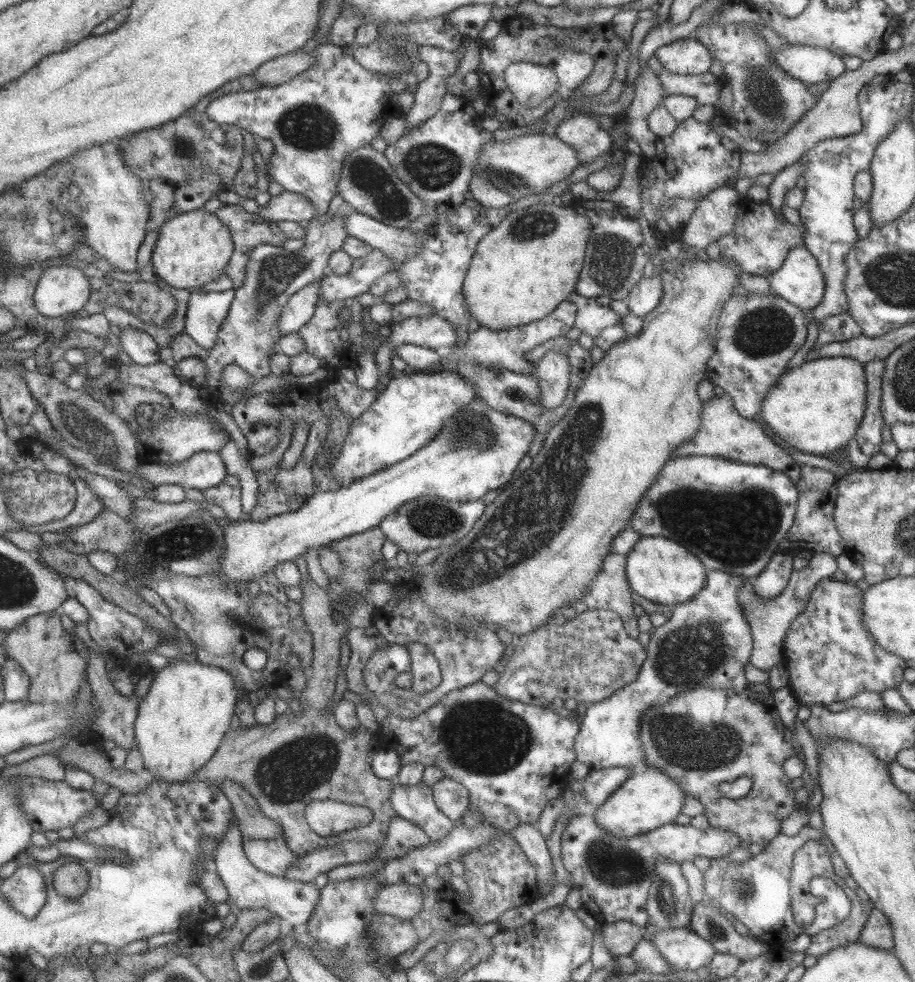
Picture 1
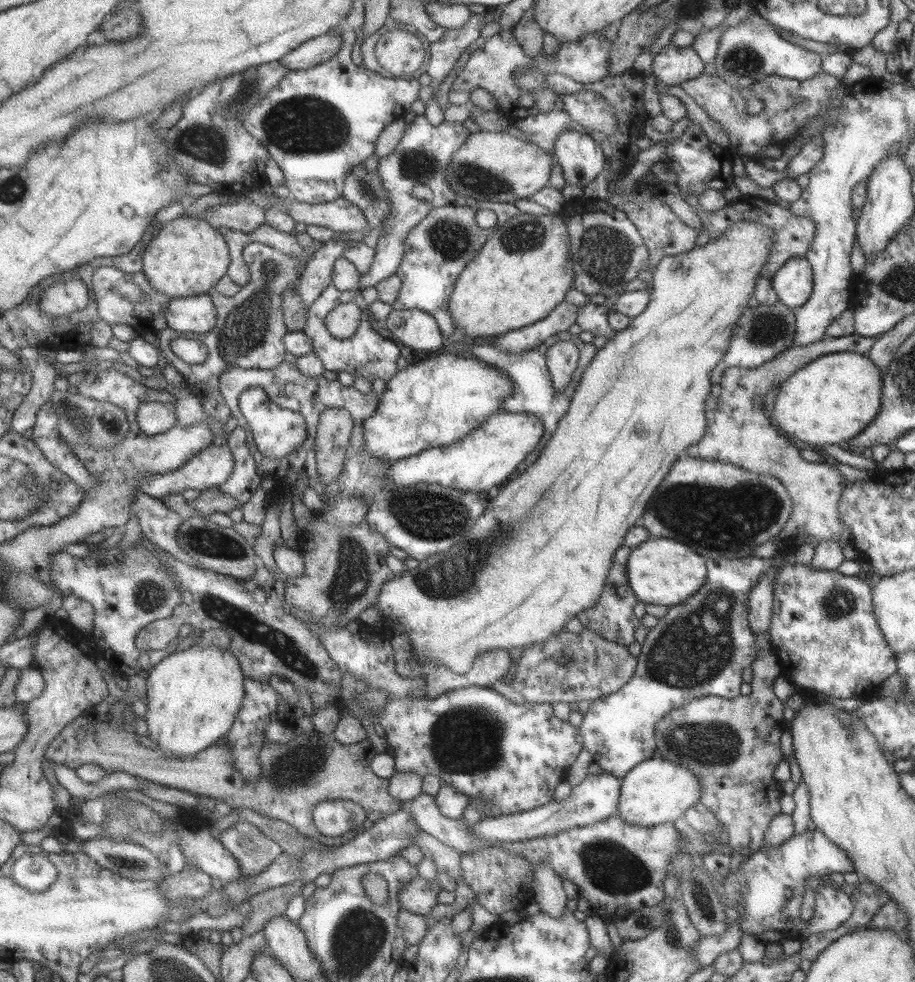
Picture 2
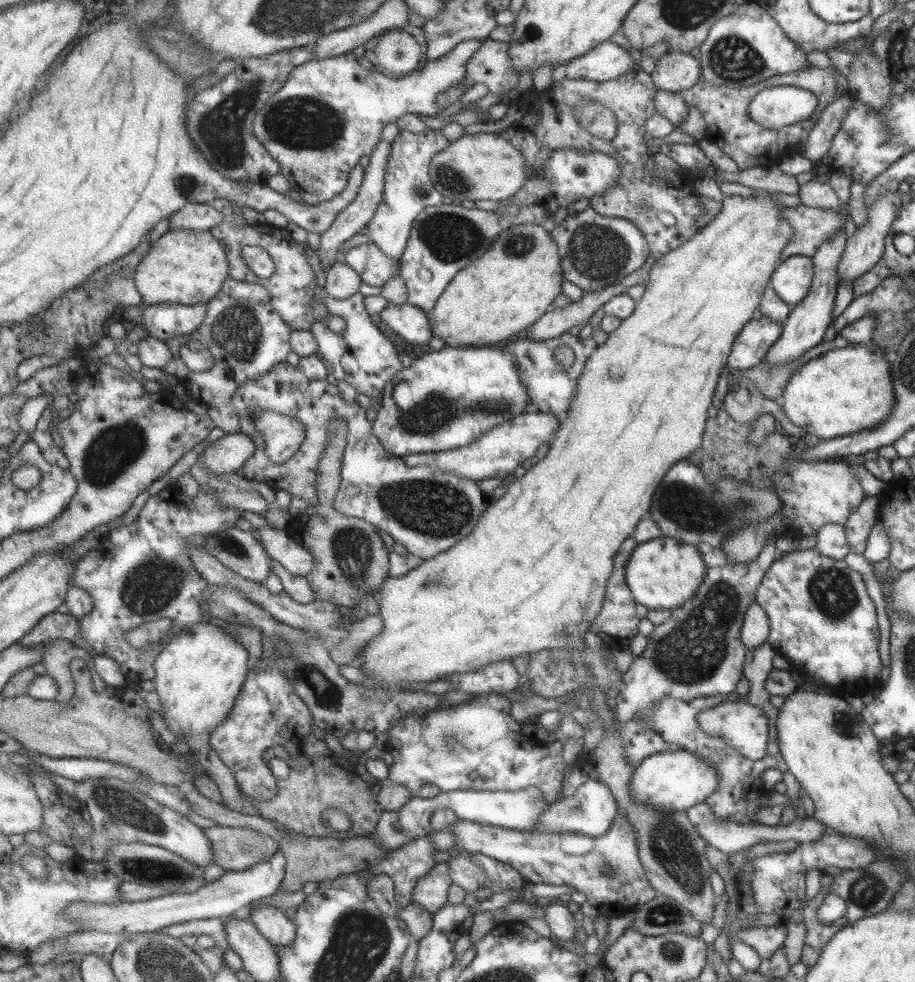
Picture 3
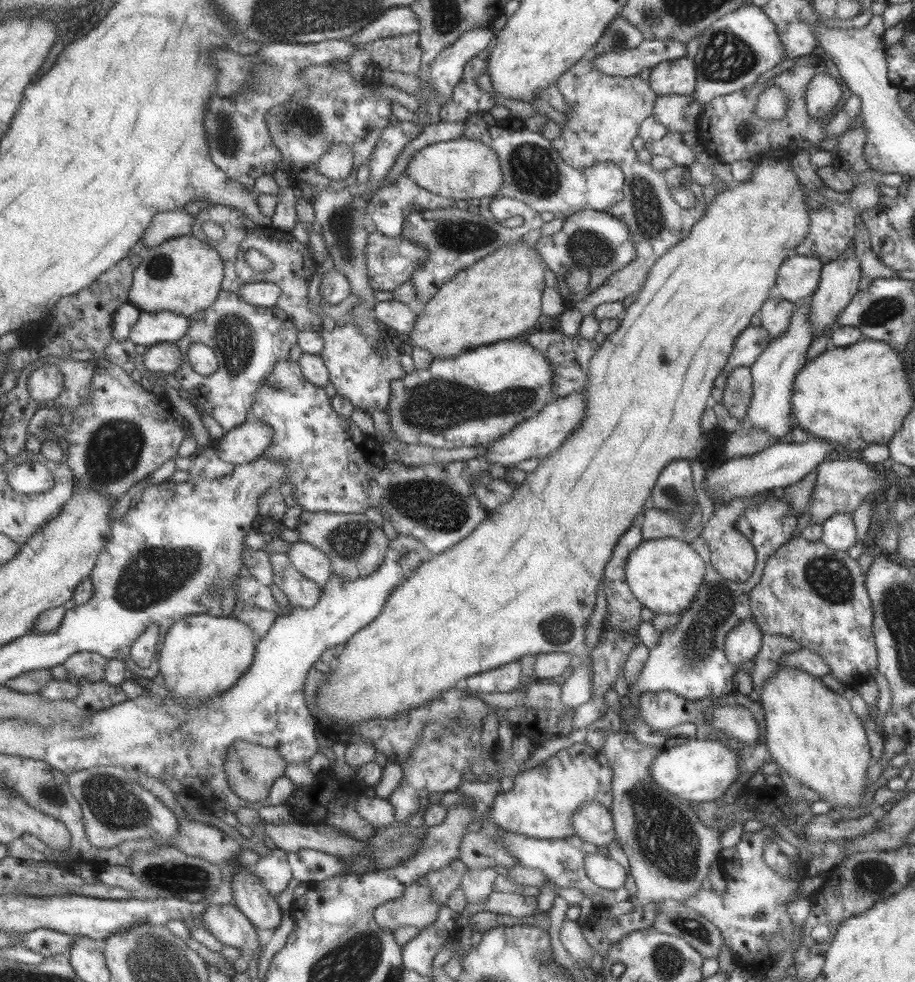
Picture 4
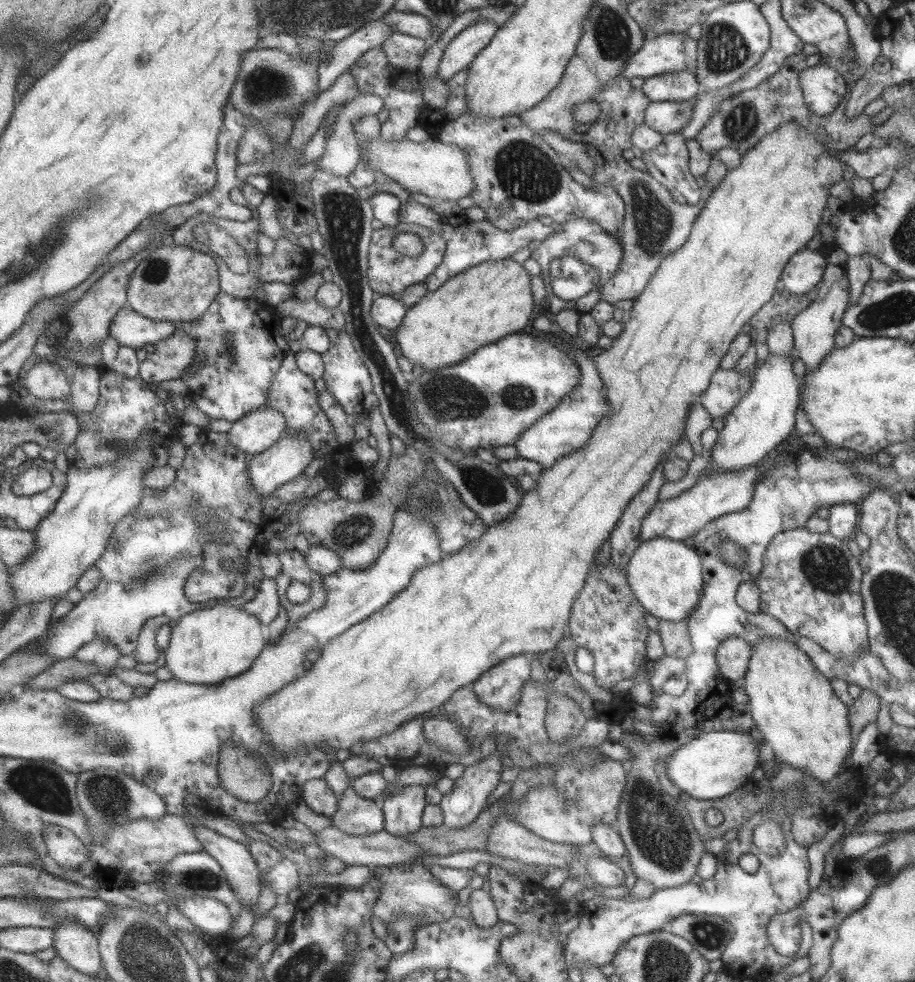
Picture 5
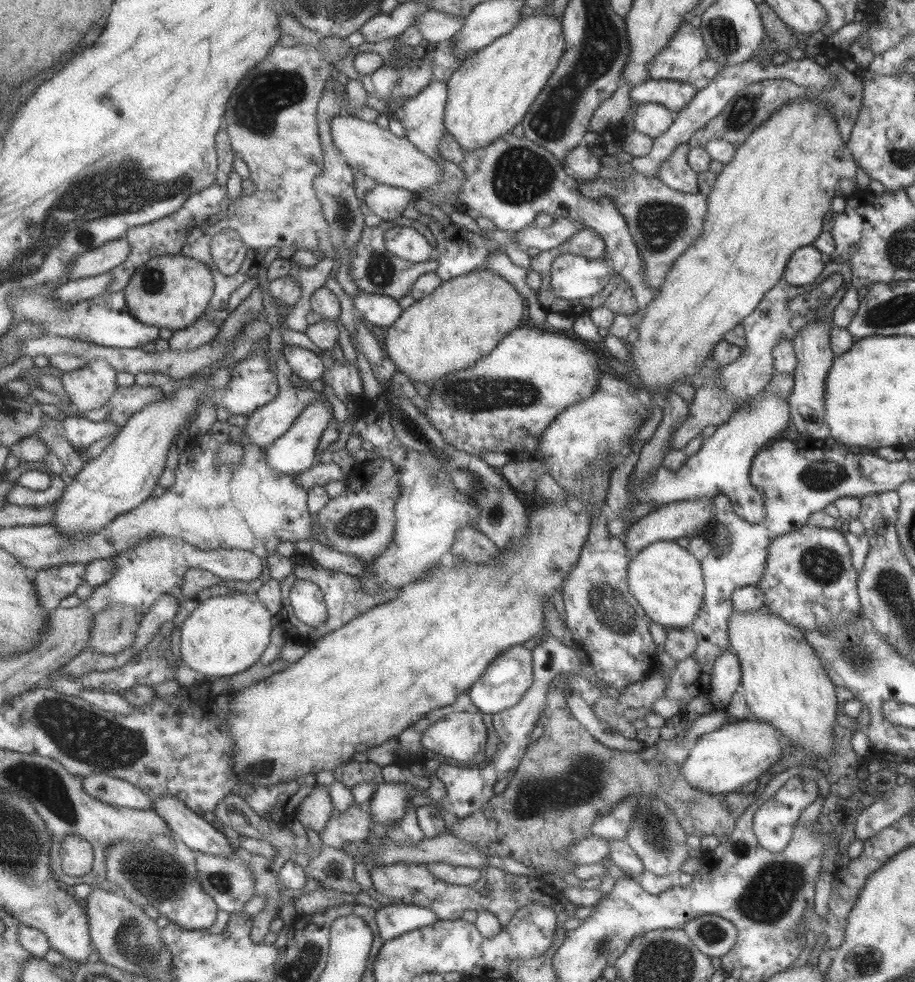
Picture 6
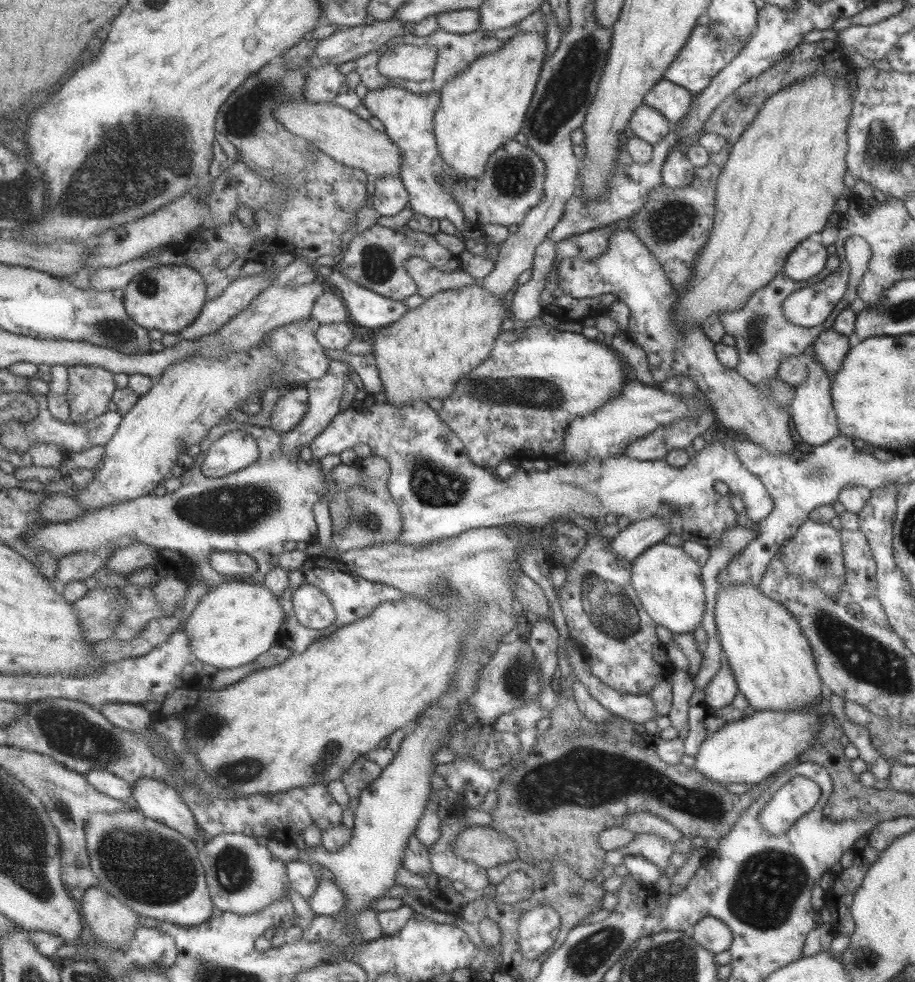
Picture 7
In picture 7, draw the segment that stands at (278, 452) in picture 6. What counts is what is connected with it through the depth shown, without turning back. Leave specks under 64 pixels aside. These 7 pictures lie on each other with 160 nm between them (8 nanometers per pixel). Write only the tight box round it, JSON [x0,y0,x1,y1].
[282,360,351,456]

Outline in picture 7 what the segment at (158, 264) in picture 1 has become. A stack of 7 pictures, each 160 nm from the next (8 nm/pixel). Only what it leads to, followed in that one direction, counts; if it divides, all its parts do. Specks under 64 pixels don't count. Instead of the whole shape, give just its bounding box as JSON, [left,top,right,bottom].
[126,264,209,334]

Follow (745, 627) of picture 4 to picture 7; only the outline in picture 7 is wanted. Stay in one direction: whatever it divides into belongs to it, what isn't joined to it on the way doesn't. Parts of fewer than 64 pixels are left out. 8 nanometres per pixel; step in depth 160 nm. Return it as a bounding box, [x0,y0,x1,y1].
[703,655,739,709]

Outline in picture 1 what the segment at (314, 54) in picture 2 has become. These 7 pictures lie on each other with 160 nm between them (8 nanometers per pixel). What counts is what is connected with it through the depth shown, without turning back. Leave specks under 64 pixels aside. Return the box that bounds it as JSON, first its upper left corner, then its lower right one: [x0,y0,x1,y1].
[252,51,315,86]

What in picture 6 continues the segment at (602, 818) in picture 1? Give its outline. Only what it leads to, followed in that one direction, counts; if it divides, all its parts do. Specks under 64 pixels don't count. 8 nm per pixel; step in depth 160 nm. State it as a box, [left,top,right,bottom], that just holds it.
[679,717,785,794]

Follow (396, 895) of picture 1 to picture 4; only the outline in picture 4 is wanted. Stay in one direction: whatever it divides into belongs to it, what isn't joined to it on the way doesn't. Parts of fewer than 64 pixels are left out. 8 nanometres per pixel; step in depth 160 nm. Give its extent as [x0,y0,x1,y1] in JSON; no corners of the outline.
[426,859,468,906]

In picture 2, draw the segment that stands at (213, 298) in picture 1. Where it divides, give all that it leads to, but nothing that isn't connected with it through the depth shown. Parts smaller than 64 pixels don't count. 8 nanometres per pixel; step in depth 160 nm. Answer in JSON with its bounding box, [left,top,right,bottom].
[164,293,218,334]

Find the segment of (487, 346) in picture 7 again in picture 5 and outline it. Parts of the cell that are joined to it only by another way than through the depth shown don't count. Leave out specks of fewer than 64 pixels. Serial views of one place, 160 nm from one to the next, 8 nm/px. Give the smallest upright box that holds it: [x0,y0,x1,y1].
[394,258,533,370]

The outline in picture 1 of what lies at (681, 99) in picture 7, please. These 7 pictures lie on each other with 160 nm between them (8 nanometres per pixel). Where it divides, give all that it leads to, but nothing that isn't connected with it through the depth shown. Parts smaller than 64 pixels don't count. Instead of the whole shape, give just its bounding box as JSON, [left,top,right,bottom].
[653,35,712,75]

